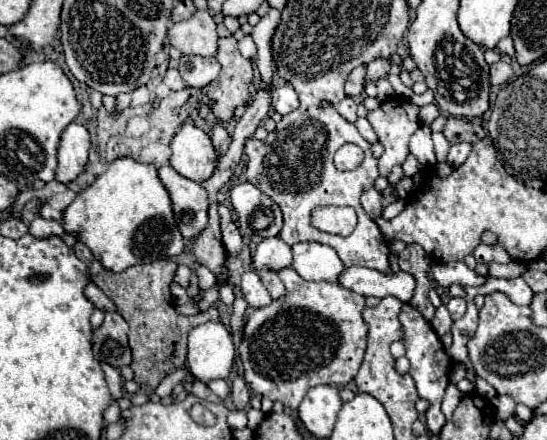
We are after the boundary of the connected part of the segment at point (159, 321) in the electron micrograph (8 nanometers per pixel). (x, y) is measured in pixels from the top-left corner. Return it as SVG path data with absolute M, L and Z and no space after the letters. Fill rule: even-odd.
M77 241L73 249L77 257L85 265L89 265L91 281L99 285L99 289L103 289L103 293L107 293L107 297L115 301L119 313L129 325L129 345L133 351L131 369L135 371L135 381L155 389L165 375L169 375L175 367L181 367L185 363L187 333L195 325L201 325L203 321L217 321L219 319L217 309L211 307L207 313L195 317L183 317L175 311L169 285L175 275L177 263L173 263L171 259L159 259L157 263L149 263L149 265L133 265L121 273L113 273L93 257L93 253L87 249L85 243Z

